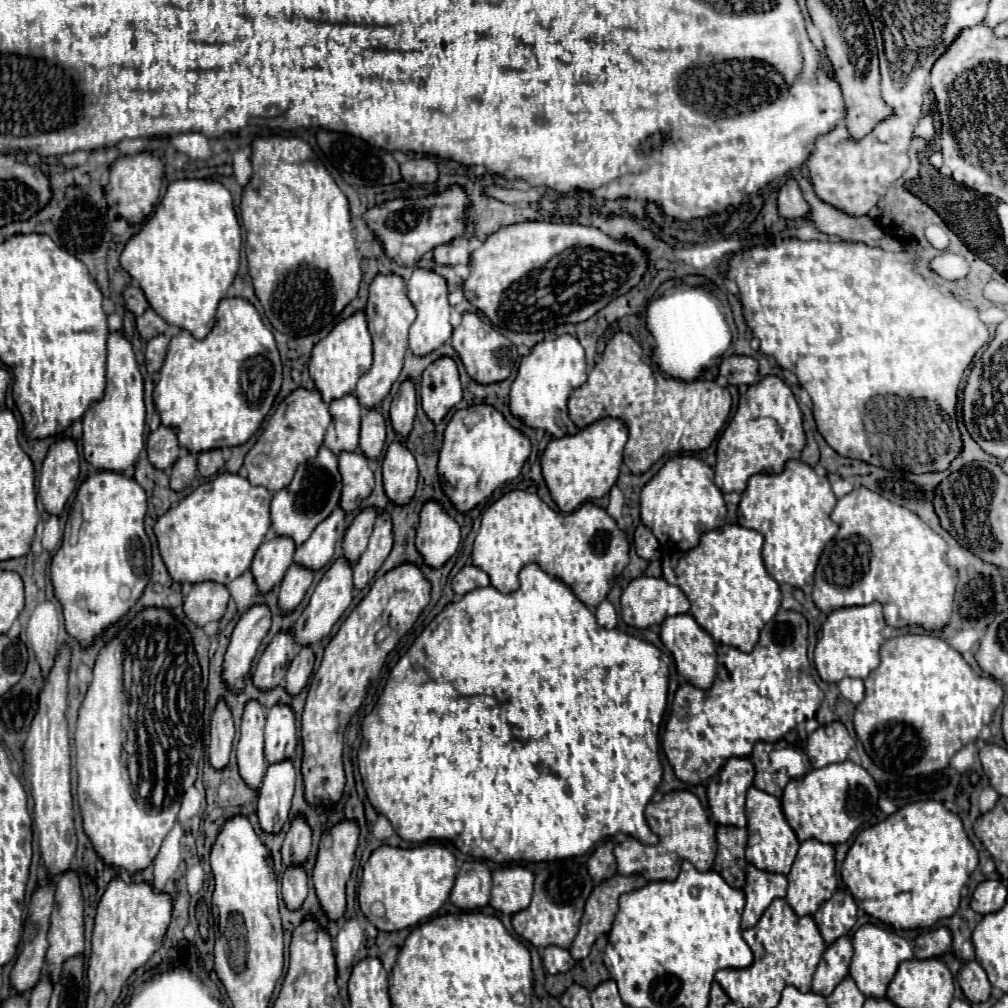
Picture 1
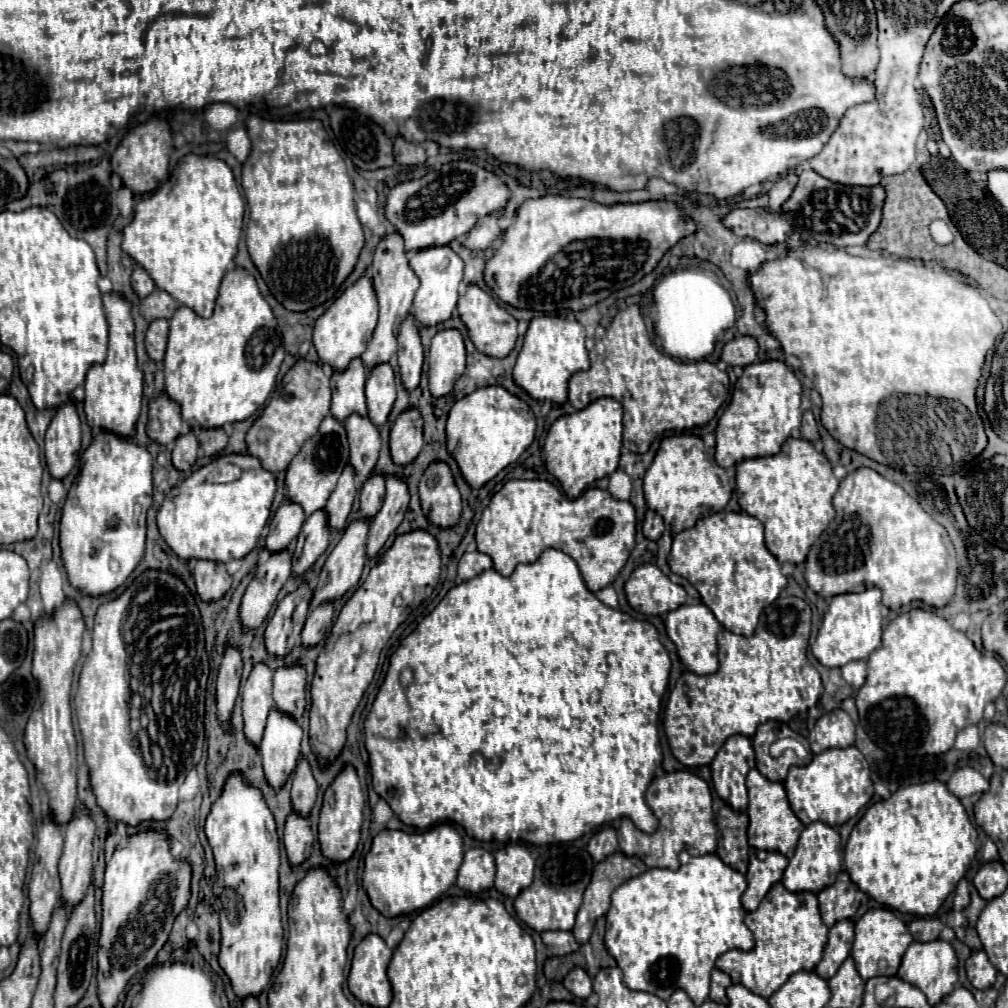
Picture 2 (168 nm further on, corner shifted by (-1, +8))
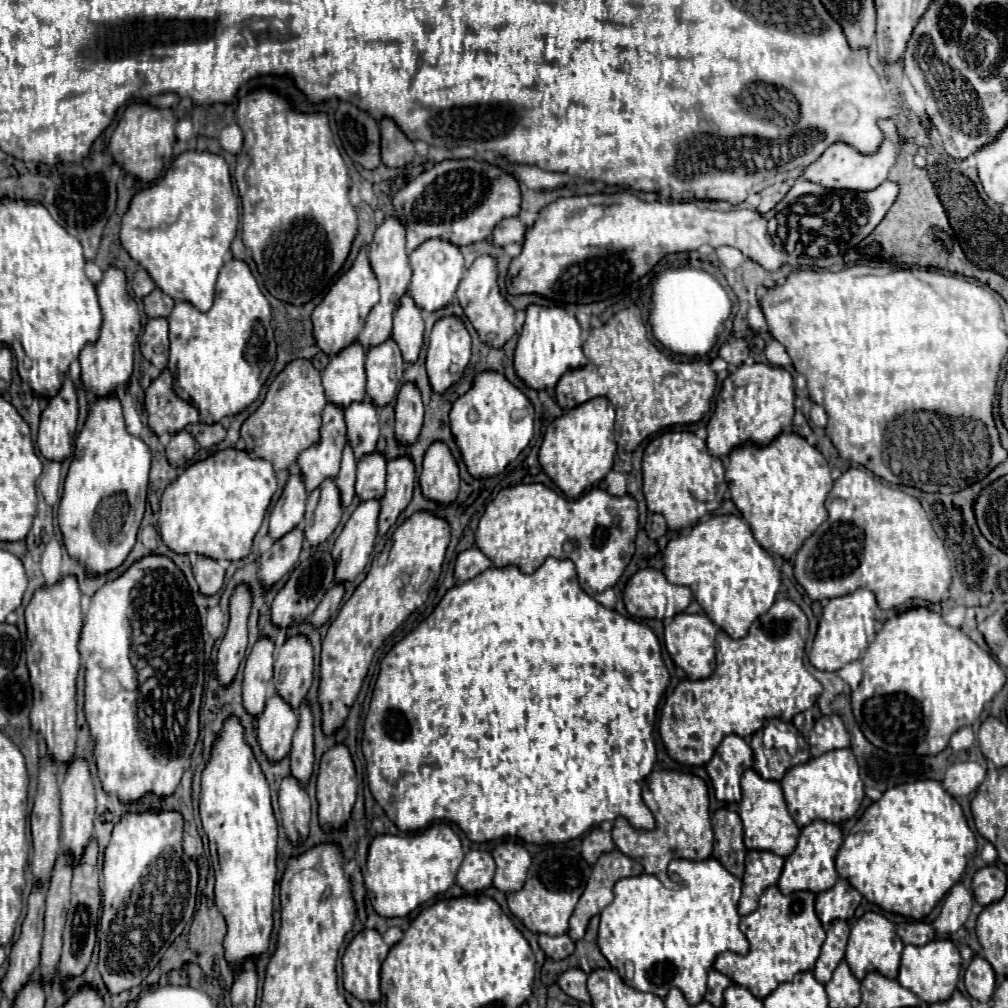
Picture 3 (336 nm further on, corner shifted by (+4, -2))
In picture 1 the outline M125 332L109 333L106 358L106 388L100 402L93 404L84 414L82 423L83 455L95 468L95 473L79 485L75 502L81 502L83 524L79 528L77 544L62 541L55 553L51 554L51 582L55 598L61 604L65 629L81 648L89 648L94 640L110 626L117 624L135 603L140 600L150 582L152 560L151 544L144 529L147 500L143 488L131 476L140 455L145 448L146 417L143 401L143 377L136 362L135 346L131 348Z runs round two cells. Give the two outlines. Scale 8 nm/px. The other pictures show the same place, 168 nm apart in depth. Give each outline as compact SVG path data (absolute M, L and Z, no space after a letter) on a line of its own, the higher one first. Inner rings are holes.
M125 332L109 333L106 358L106 388L100 402L84 414L82 423L83 455L95 471L133 472L145 448L146 417L143 401L143 377L136 362L135 346L131 348Z
M95 471L79 485L75 495L75 502L81 502L81 509L78 512L83 517L77 544L63 540L56 552L51 554L49 565L55 598L63 608L65 629L71 638L79 642L81 648L86 649L93 644L101 632L117 624L121 617L140 600L151 578L152 548L150 538L144 529L144 518L148 507L146 495L131 474Z

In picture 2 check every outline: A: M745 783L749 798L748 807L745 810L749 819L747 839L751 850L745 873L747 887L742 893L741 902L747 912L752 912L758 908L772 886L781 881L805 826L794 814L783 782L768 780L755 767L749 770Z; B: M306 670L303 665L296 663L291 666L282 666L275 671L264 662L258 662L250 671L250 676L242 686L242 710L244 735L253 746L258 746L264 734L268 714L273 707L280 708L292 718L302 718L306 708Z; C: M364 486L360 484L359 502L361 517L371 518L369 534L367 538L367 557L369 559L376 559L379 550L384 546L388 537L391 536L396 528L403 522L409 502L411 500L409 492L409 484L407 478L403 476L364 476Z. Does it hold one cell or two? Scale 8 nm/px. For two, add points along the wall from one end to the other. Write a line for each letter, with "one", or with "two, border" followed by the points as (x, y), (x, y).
A: two, border (751, 847), (779, 851), (789, 858)
B: two, border (274, 671), (272, 677), (274, 706)
C: two, border (385, 477), (383, 500), (373, 518)

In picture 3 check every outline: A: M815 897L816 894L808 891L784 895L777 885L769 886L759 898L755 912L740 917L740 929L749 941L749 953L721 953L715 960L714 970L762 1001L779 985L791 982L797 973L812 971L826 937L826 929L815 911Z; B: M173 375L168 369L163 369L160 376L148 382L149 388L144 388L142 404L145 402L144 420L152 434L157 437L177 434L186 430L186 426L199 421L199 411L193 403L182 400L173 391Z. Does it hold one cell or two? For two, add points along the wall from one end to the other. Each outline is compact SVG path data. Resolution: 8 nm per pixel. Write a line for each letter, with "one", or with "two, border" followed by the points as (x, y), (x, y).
A: one
B: one

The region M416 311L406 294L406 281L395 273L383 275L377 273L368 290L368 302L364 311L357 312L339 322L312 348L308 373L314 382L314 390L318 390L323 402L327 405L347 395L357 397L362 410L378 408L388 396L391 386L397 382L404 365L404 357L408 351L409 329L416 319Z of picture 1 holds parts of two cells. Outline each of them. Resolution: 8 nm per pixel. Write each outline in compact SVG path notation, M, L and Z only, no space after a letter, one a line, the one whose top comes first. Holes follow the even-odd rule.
M377 273L375 279L371 282L368 290L368 302L366 308L364 308L365 317L368 323L368 330L372 337L372 366L371 370L367 371L367 374L363 374L357 382L354 396L357 397L362 410L371 410L372 408L378 408L382 404L384 398L388 396L391 386L397 382L401 369L404 365L404 357L406 351L408 351L409 329L413 325L416 319L416 311L412 306L411 301L407 298L406 294L406 281L400 278L395 273L389 273L383 275Z
M361 311L339 322L312 348L308 373L314 382L314 390L319 391L323 402L328 405L338 398L354 395L359 378L371 370L372 360L372 337L365 313Z

